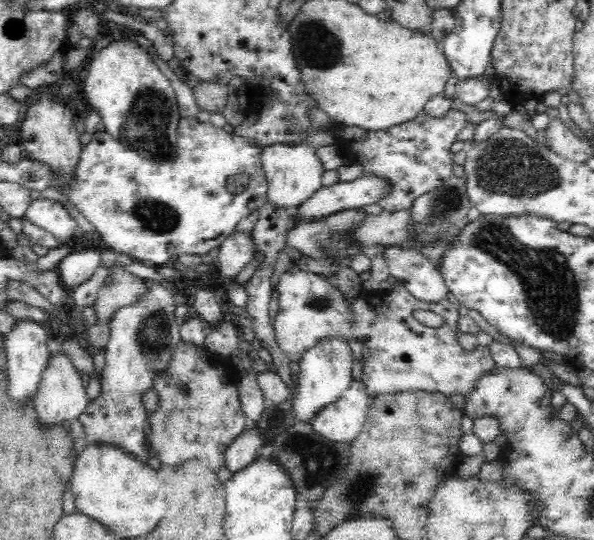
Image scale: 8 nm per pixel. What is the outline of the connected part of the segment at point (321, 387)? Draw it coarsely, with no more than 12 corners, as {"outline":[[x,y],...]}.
{"outline":[[322,339],[299,361],[292,413],[310,421],[350,387],[354,358]]}

